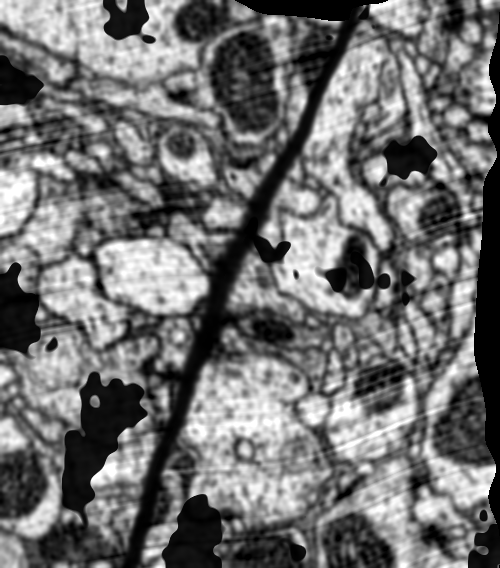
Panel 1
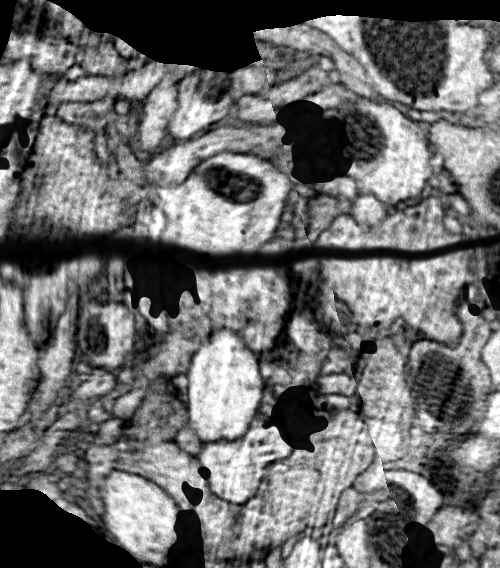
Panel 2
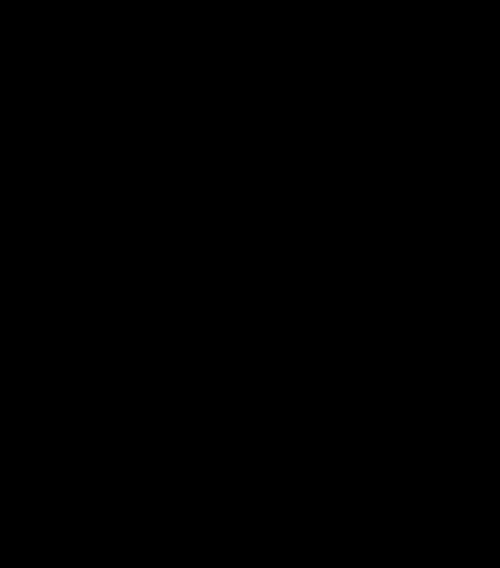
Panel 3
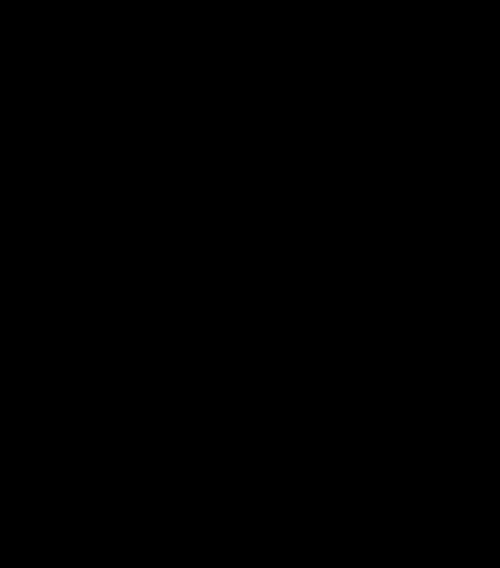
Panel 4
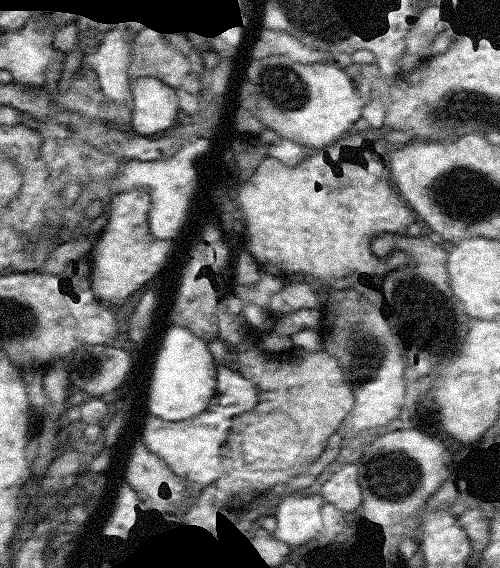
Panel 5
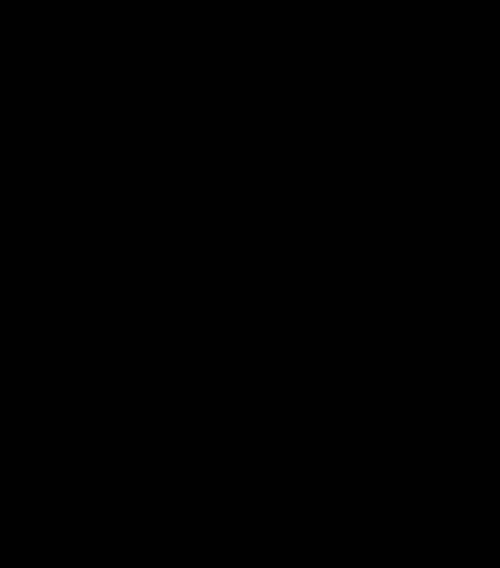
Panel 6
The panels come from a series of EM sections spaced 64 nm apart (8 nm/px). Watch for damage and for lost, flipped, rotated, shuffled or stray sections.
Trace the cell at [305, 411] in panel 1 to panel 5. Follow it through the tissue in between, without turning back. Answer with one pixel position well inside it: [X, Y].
[288, 152]

